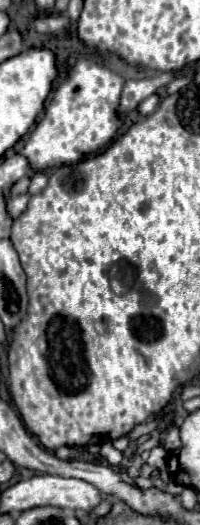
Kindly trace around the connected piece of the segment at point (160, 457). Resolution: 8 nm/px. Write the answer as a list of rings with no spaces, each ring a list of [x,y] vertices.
[[[158,446],[150,452],[150,458],[148,458],[148,464],[152,464],[154,468],[162,468],[166,464],[166,456],[168,452],[164,450],[164,446]]]

